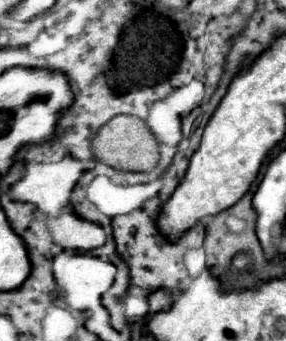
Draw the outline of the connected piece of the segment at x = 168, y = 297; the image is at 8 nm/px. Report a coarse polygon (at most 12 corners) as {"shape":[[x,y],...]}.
{"shape":[[158,290],[148,298],[148,316],[168,310],[172,294]]}

